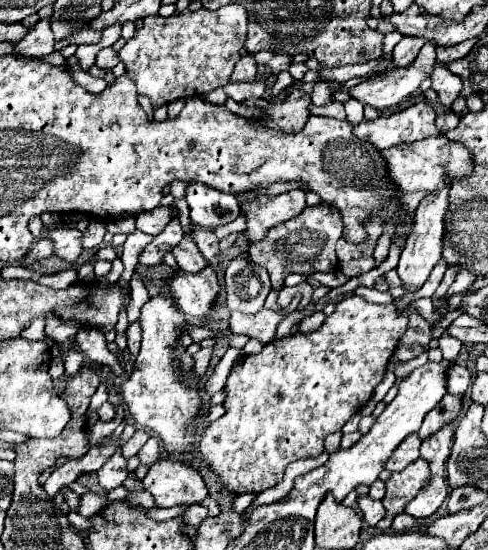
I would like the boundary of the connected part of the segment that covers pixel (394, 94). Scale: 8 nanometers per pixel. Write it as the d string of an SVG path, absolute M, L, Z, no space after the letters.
M427 41L419 52L417 61L407 69L391 69L369 81L351 87L349 95L363 105L371 105L377 111L391 109L417 93L423 79L431 75L436 59L435 44Z

